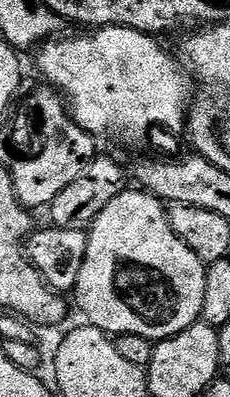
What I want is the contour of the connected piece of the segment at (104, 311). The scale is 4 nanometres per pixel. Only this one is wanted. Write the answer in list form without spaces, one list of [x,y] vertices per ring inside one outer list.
[[[125,190],[98,214],[88,232],[86,258],[80,267],[74,297],[80,303],[84,316],[93,328],[100,328],[113,337],[122,334],[138,334],[142,338],[159,342],[186,330],[197,323],[202,314],[202,298],[206,298],[206,274],[208,269],[174,234],[168,221],[168,209],[163,200],[145,190]]]

